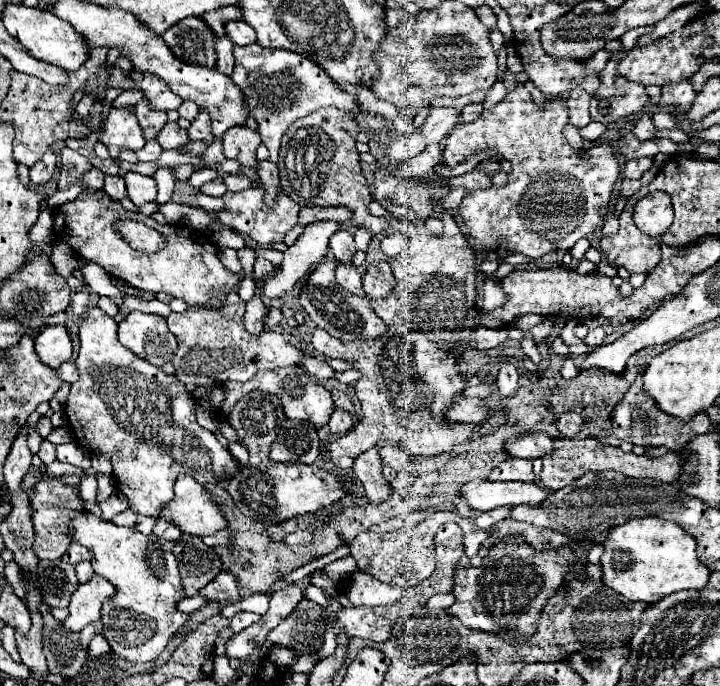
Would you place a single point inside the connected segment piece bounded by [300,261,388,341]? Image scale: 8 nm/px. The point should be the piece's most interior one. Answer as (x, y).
(343, 315)

